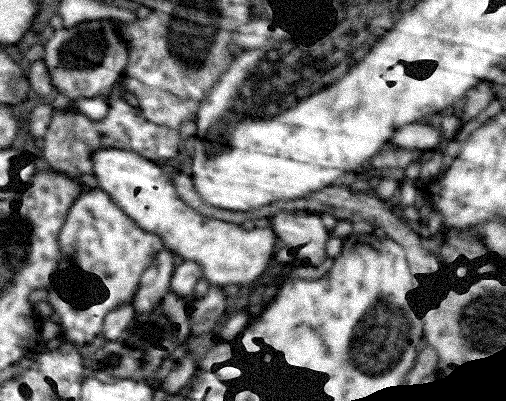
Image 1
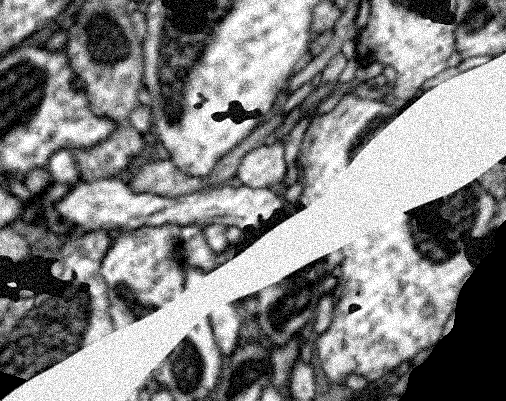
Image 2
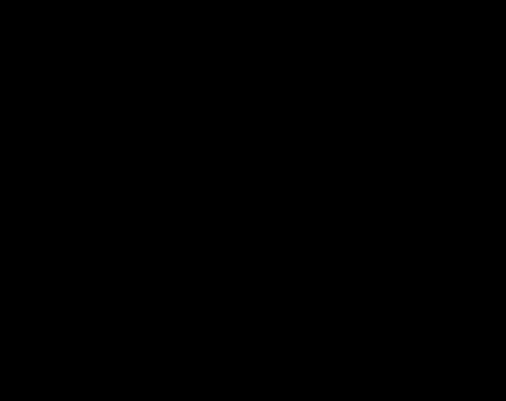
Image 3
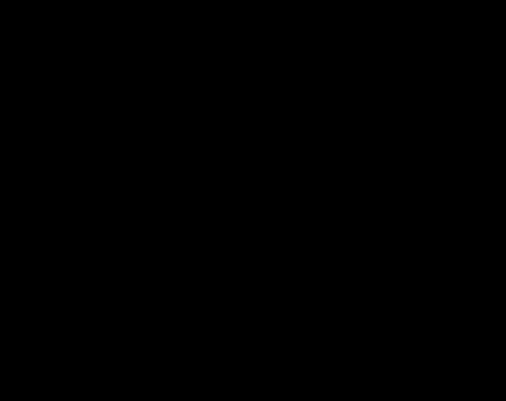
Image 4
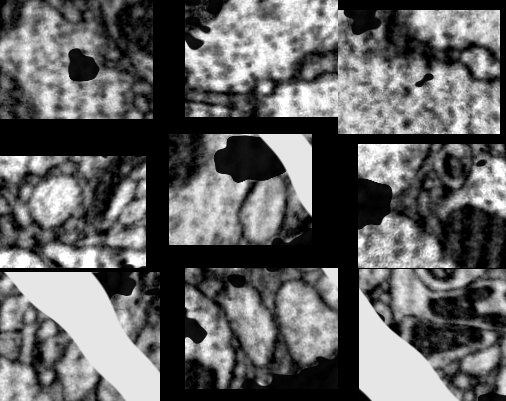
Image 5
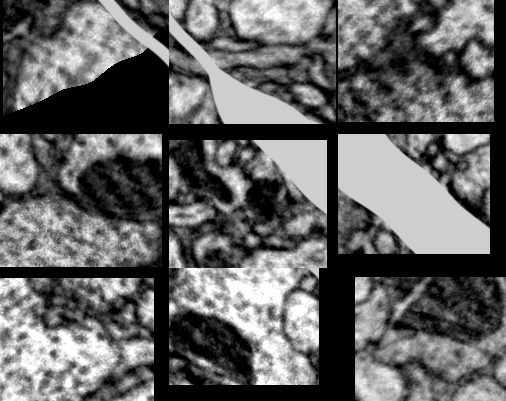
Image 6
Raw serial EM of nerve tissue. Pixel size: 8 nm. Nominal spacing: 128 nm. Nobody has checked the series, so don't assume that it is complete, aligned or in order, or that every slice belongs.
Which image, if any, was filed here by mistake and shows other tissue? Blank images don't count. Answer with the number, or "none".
none

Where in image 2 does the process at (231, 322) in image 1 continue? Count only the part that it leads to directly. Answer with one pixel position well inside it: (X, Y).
(322, 313)

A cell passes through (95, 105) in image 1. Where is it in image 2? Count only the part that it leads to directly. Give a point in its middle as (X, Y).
(61, 167)

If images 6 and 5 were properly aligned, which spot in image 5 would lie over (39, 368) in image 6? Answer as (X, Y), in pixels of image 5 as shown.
(300, 24)

